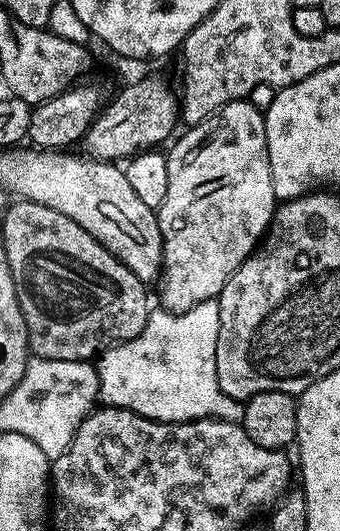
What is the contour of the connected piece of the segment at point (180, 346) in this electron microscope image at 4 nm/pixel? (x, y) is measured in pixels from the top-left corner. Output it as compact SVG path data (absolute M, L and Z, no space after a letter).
M218 298L201 301L201 305L193 305L188 311L152 310L145 321L145 329L141 329L137 337L116 343L98 356L100 400L162 423L188 423L190 419L227 419L239 423L243 418L243 403L226 395L217 381L215 350L218 332Z

